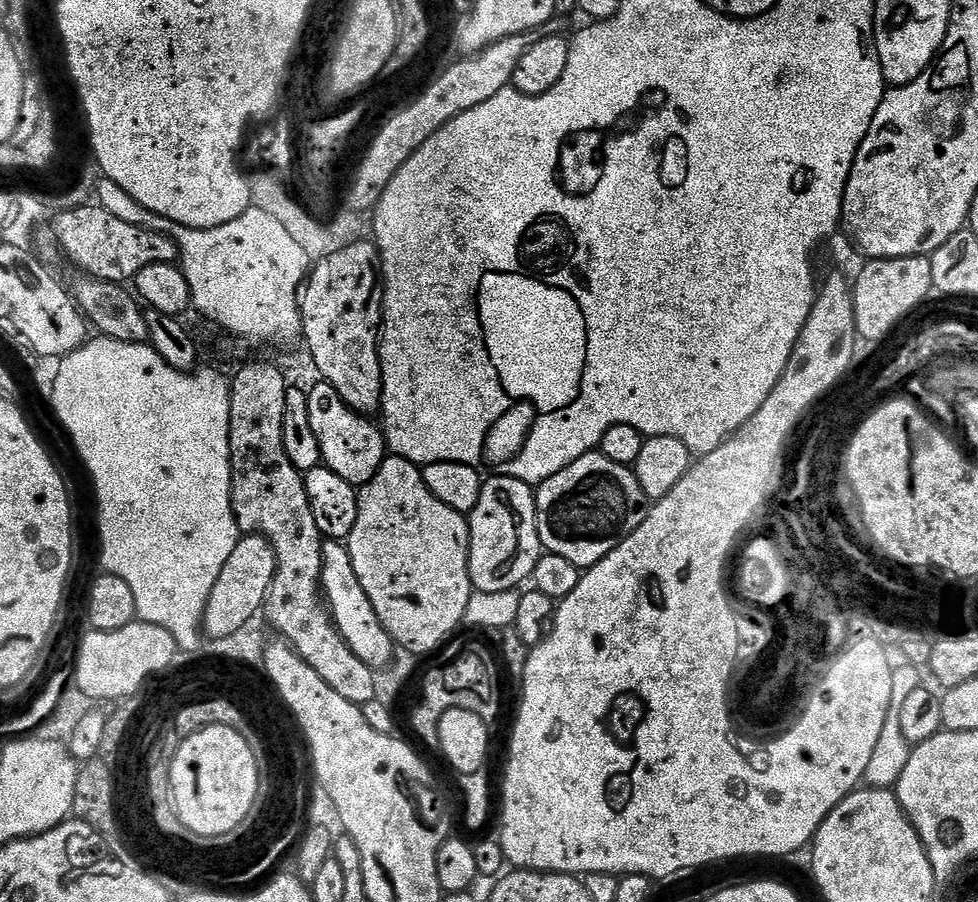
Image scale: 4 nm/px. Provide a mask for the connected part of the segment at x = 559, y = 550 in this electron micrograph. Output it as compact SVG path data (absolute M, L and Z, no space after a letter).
M587 452L578 462L558 470L535 489L538 534L545 553L574 562L581 570L594 567L614 546L634 534L646 522L650 499L633 469L606 458L603 452Z

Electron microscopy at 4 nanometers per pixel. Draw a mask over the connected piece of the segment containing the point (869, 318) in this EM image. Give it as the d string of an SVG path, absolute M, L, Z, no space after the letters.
M911 256L893 260L869 259L867 263L860 277L854 280L852 297L859 312L860 329L863 329L864 336L880 337L901 312L907 311L924 295L925 288L928 288L931 262L926 256Z

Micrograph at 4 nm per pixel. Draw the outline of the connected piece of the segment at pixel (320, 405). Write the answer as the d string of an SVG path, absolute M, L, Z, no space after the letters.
M317 382L313 388L307 389L310 406L310 426L314 426L314 434L318 434L320 458L323 467L334 470L346 482L363 486L378 474L386 455L386 441L379 423L365 413L356 412L334 390L334 386Z

